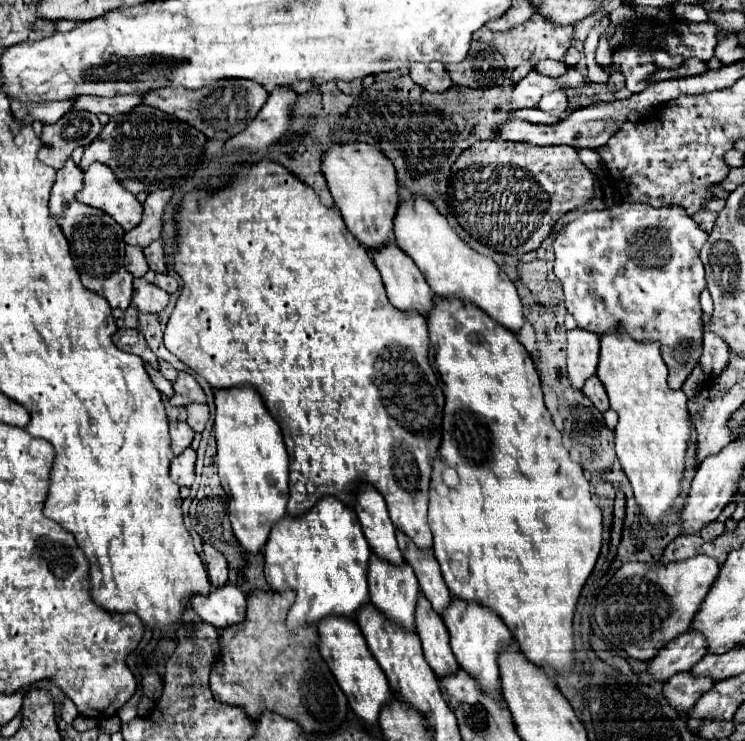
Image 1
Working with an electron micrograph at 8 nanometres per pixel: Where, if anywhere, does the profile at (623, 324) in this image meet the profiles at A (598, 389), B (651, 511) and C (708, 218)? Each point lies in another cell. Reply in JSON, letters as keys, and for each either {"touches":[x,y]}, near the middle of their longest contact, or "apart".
{"A":"apart","B":{"touches":[659,352]},"C":{"touches":[699,225]}}

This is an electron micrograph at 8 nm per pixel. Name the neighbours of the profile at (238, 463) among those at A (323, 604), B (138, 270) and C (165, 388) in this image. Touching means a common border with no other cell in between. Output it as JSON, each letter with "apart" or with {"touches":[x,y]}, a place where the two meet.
{"A":{"touches":[271,531]},"B":"apart","C":"apart"}

